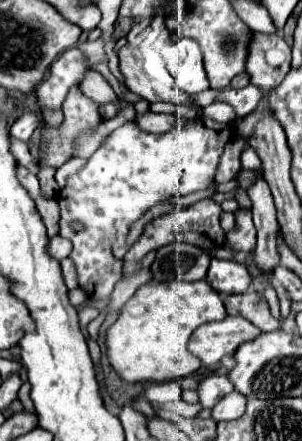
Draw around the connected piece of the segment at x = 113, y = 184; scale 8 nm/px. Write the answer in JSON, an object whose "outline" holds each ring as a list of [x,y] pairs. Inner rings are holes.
{"outline":[[[206,116],[194,118],[188,126],[178,126],[164,134],[148,134],[132,122],[126,122],[90,156],[86,168],[68,178],[58,196],[62,208],[60,236],[74,244],[70,258],[76,264],[80,288],[88,298],[102,300],[112,294],[114,284],[122,276],[122,262],[128,250],[126,234],[132,222],[148,208],[176,194],[210,188],[216,162],[230,134],[232,128],[228,124],[220,124]],[[74,222],[80,222],[84,228],[74,230]]]}

